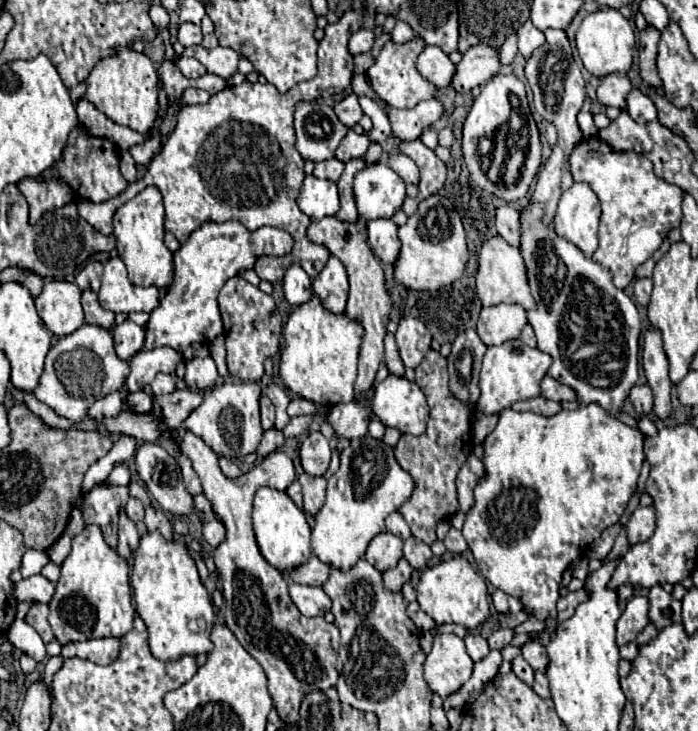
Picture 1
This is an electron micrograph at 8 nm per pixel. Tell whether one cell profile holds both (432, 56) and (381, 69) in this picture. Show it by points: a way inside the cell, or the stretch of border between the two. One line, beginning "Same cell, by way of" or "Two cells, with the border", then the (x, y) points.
Two cells, with the border (426, 45), (417, 59), (417, 69), (437, 89)

